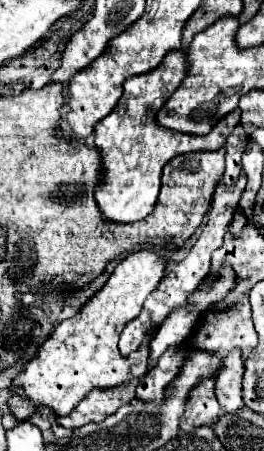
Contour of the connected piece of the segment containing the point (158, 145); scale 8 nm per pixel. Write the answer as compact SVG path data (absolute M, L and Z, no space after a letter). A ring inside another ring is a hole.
M174 48L164 56L162 66L156 66L154 70L142 76L126 79L120 102L102 122L98 122L94 130L96 148L100 148L102 152L104 168L104 184L96 188L96 202L102 214L114 222L132 222L146 218L154 210L164 164L172 156L178 156L182 152L222 148L232 128L240 122L240 108L226 114L226 118L222 118L222 122L218 122L218 126L210 130L210 134L202 136L166 130L156 122L158 110L164 106L164 102L172 96L172 92L182 84L182 80L188 74L186 52L186 48Z

